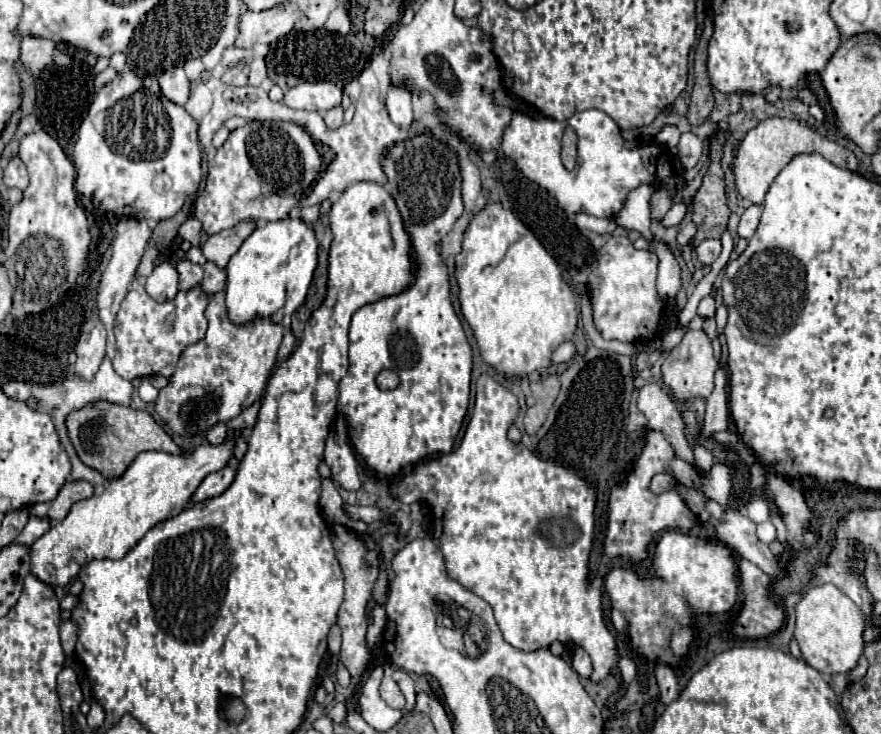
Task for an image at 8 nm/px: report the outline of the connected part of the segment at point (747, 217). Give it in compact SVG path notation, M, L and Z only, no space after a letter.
M750 205L742 219L740 219L740 227L738 227L738 235L744 239L750 239L760 223L760 215L762 215L762 205Z

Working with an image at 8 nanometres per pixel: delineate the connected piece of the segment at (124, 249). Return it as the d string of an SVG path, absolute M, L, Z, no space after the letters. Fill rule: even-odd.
M126 217L126 219L120 219L118 225L114 227L116 231L116 237L112 241L112 259L108 261L104 273L102 273L102 281L100 281L100 291L98 291L98 313L100 313L100 319L104 321L106 325L106 331L108 331L108 345L106 345L106 357L114 357L114 351L116 351L116 339L114 339L114 319L116 319L116 313L118 313L118 307L122 303L122 299L126 297L128 293L128 285L132 283L134 279L134 273L140 265L140 259L144 255L144 249L152 237L152 229L150 225L144 221L144 219L136 219L136 217Z

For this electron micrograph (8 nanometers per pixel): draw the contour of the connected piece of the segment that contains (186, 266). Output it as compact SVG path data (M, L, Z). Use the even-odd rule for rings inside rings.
M188 259L180 261L180 263L178 263L178 267L176 267L176 271L178 271L178 275L180 275L178 287L180 287L182 291L184 291L184 289L192 289L194 285L198 285L198 283L200 283L200 279L202 279L202 273L204 273L200 265L190 263Z

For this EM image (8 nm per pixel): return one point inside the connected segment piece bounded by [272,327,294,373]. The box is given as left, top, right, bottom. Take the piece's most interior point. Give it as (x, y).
(287, 347)

